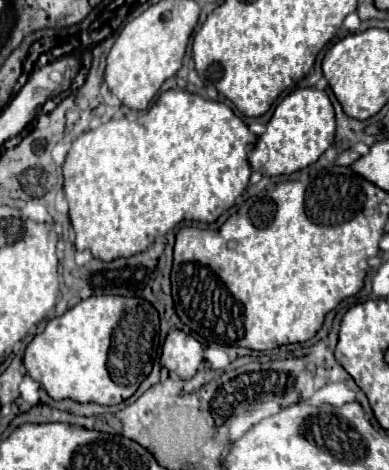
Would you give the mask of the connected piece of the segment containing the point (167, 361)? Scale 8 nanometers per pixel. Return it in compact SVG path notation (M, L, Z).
M170 331L160 363L168 371L178 373L180 379L190 379L204 363L204 345L184 331Z

